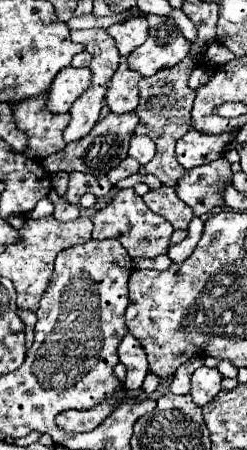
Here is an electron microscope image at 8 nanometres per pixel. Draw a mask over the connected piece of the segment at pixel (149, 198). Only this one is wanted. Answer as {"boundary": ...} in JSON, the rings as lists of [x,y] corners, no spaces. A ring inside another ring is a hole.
{"boundary":[[[164,185],[160,189],[148,191],[144,195],[144,203],[150,207],[150,211],[162,215],[174,229],[186,229],[190,219],[194,217],[192,209],[188,209],[188,205],[178,199],[176,191]]]}

